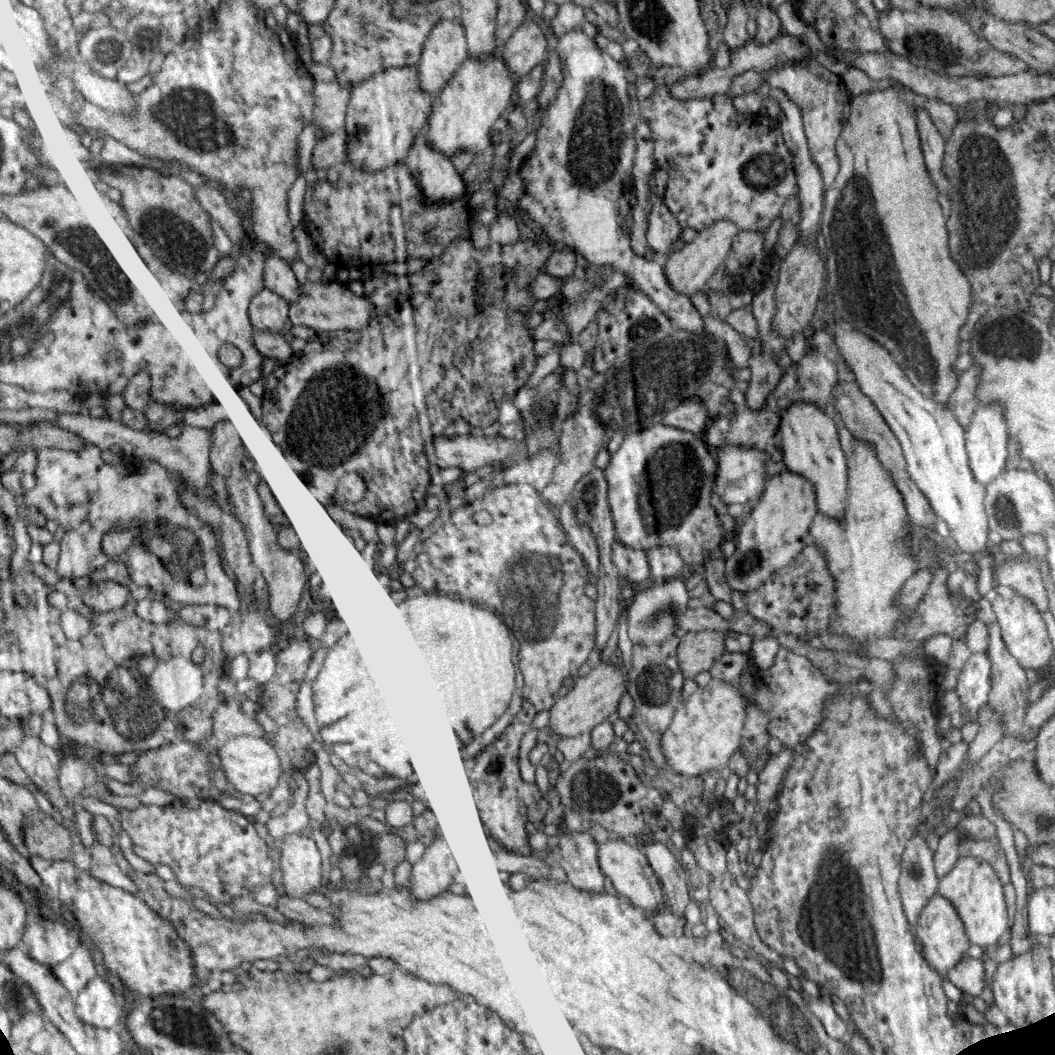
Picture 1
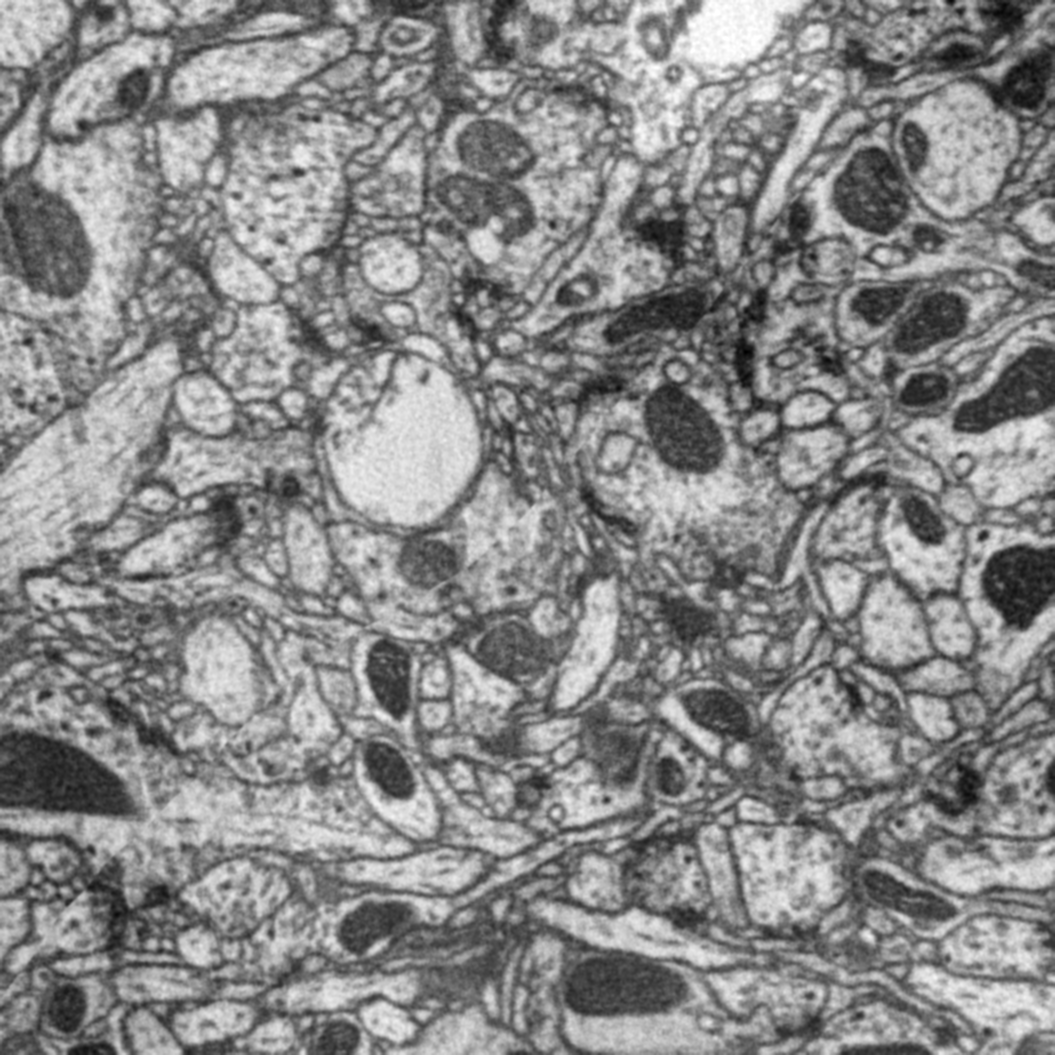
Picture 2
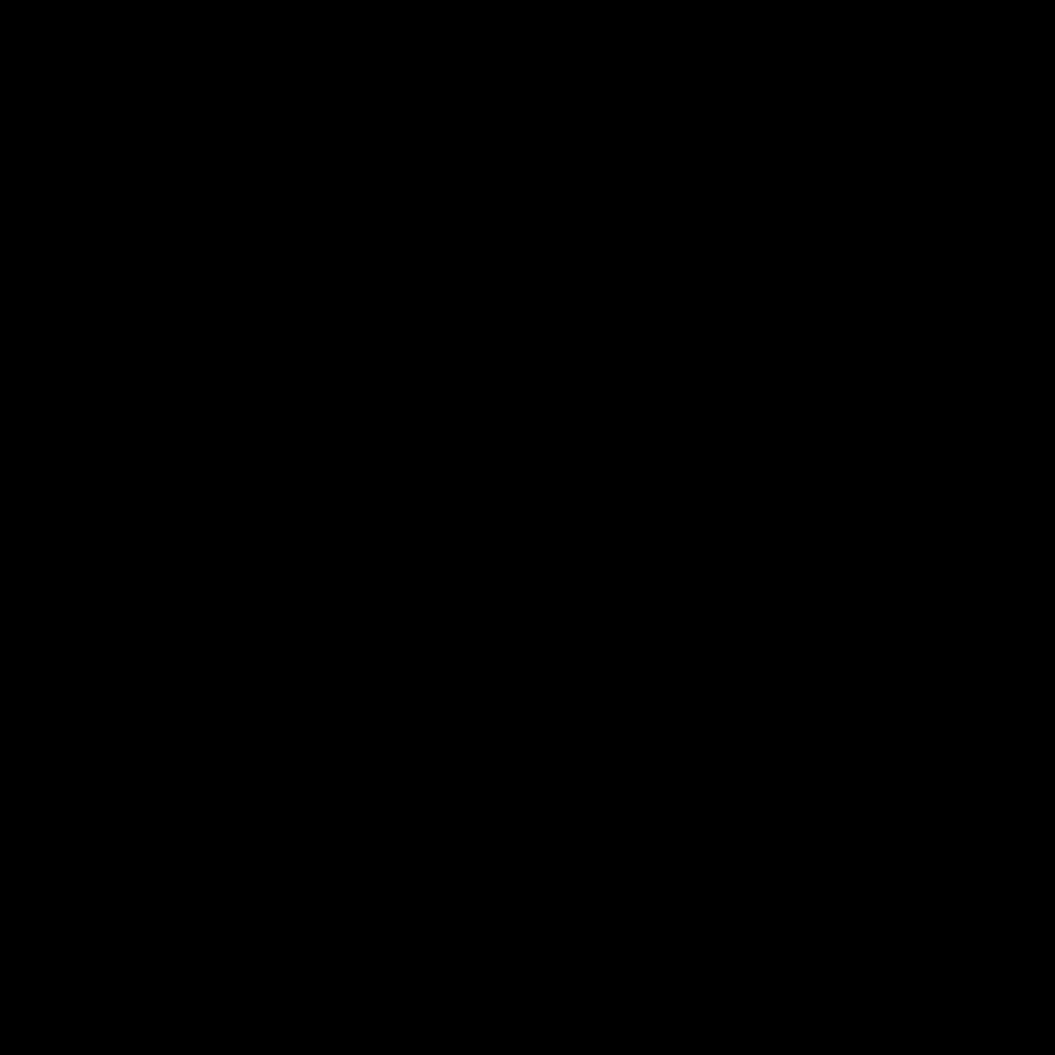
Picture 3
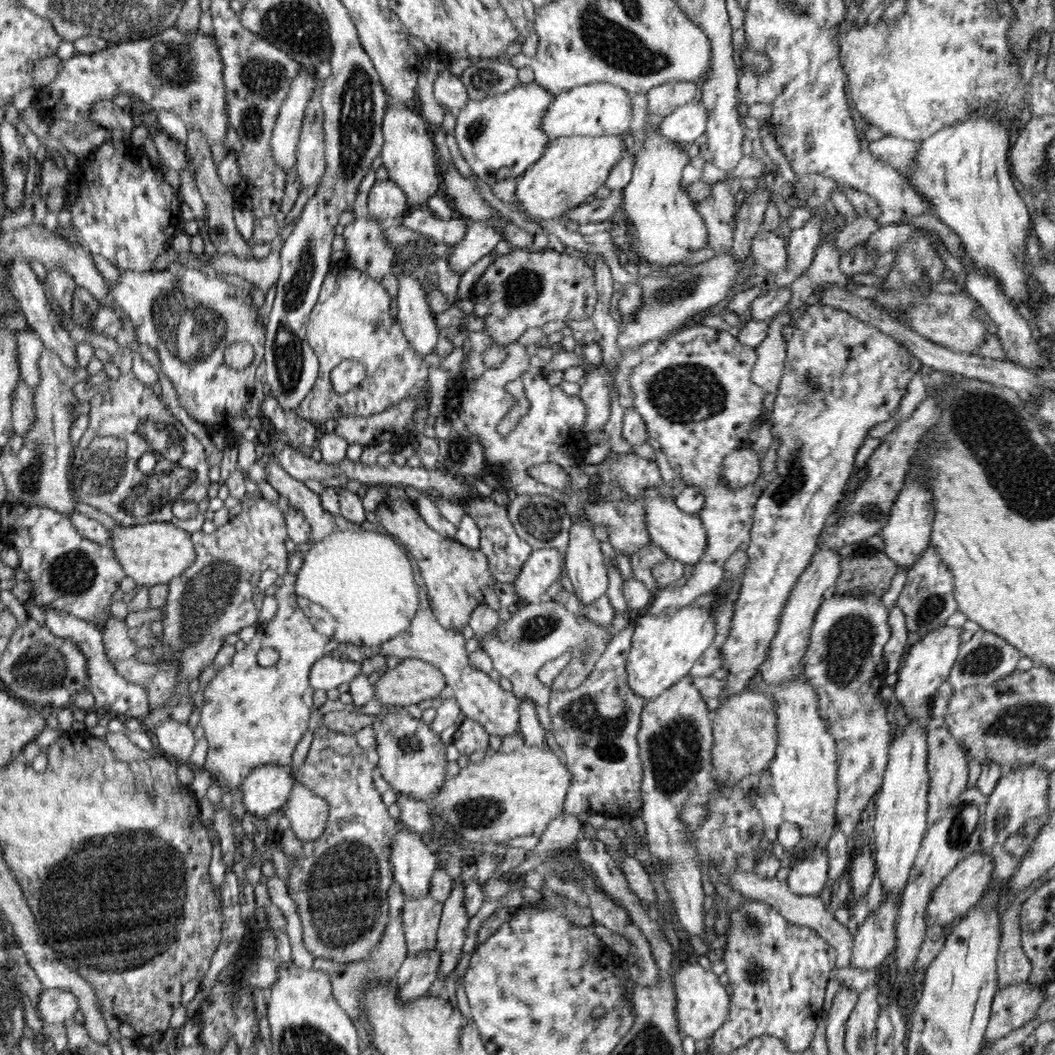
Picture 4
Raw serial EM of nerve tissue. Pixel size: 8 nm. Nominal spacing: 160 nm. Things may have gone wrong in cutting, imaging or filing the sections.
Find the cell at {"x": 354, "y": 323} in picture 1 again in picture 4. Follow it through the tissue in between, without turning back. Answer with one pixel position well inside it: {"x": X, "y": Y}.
{"x": 409, "y": 155}

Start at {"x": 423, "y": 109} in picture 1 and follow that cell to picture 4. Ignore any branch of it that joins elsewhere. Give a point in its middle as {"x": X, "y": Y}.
{"x": 498, "y": 139}

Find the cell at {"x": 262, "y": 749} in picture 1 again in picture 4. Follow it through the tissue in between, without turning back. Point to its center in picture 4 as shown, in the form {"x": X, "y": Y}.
{"x": 154, "y": 554}

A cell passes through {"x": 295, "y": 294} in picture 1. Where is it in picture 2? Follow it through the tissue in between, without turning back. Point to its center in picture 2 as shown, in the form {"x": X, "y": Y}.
{"x": 858, "y": 417}

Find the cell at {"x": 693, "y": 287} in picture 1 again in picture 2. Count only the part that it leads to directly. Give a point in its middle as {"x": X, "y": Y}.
{"x": 711, "y": 841}

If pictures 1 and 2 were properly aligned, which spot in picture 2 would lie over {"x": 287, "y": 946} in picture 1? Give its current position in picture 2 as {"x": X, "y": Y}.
{"x": 174, "y": 238}

